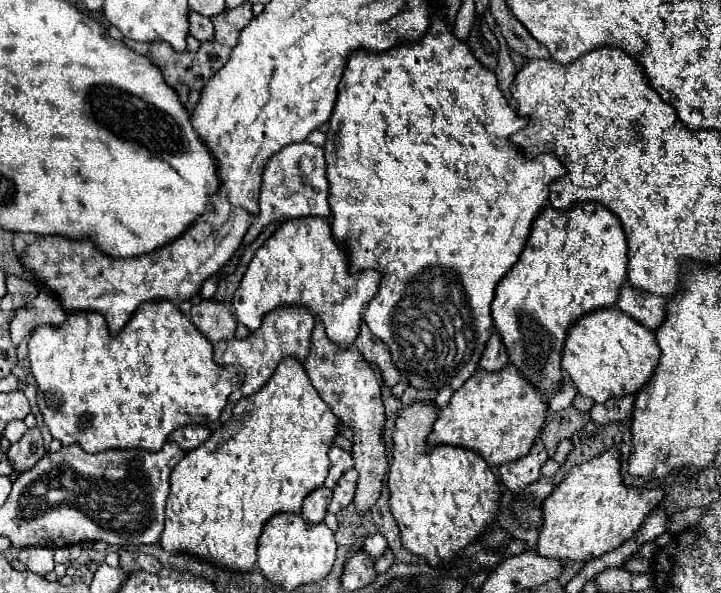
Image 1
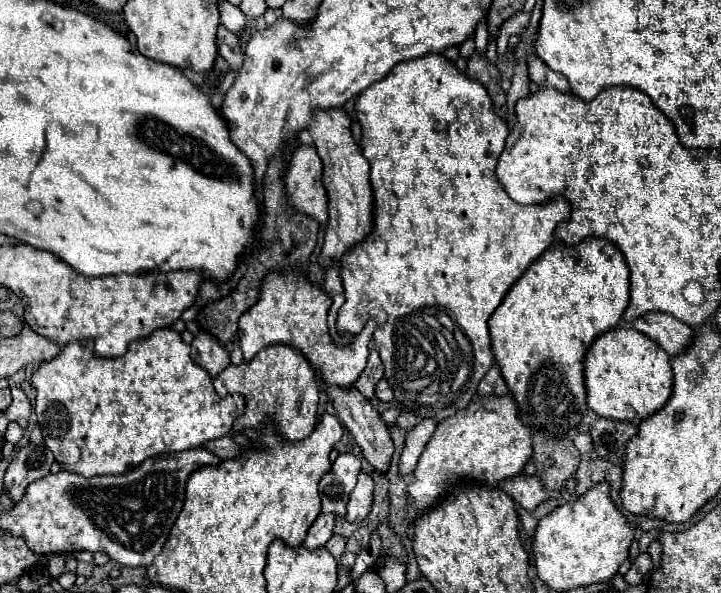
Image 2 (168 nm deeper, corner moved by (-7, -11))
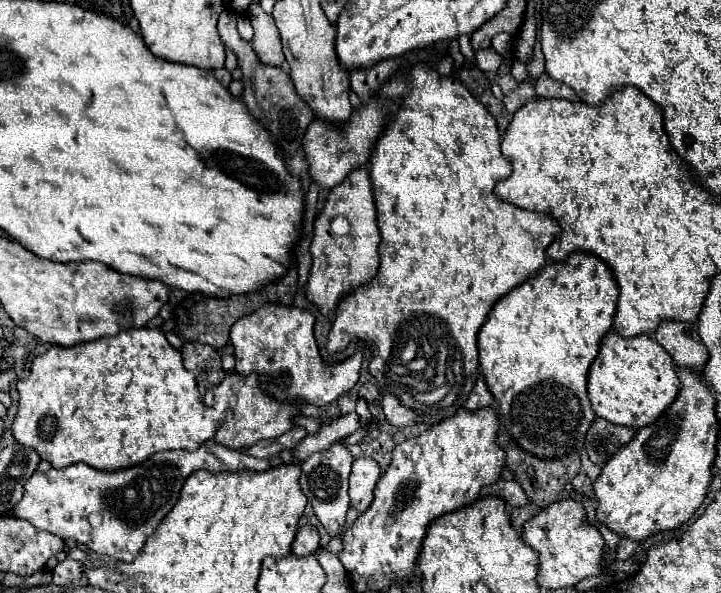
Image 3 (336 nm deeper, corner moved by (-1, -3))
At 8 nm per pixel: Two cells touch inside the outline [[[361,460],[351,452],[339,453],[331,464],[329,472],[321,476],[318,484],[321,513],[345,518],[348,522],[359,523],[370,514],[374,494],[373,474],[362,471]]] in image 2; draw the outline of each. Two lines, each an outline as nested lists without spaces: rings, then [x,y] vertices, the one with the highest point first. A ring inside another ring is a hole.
[[[351,452],[337,455],[318,484],[321,513],[345,518],[350,493],[362,470],[361,460],[356,455]]]
[[[360,471],[356,486],[350,493],[345,520],[351,523],[359,523],[370,514],[374,494],[373,474]]]

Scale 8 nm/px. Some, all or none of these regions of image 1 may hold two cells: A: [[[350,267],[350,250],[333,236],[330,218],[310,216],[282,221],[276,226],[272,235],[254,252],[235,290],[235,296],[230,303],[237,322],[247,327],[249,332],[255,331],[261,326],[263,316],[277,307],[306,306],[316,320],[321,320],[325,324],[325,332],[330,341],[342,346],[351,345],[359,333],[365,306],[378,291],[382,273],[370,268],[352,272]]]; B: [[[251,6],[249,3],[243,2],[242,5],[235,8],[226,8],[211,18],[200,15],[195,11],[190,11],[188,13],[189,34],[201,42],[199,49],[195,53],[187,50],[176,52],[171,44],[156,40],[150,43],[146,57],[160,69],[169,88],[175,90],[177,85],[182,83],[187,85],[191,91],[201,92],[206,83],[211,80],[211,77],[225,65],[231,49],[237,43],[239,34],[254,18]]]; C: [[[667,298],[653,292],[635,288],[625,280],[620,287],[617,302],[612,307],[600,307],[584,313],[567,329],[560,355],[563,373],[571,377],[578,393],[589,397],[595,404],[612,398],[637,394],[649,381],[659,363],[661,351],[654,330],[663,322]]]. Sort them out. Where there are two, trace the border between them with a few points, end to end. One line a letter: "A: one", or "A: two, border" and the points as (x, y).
A: one
B: two, border (211, 18), (212, 36), (208, 40), (201, 42)
C: two, border (613, 304), (641, 324), (653, 330)

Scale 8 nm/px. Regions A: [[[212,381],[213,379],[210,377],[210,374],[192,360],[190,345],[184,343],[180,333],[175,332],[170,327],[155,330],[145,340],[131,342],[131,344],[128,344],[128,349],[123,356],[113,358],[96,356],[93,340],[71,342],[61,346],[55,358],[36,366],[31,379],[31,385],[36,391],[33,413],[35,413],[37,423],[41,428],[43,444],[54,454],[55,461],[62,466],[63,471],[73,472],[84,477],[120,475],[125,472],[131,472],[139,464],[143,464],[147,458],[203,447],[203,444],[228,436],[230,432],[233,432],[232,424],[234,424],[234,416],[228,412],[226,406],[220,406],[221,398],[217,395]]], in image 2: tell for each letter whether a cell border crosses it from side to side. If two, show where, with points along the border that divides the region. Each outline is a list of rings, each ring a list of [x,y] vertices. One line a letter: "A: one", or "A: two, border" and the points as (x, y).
A: one

